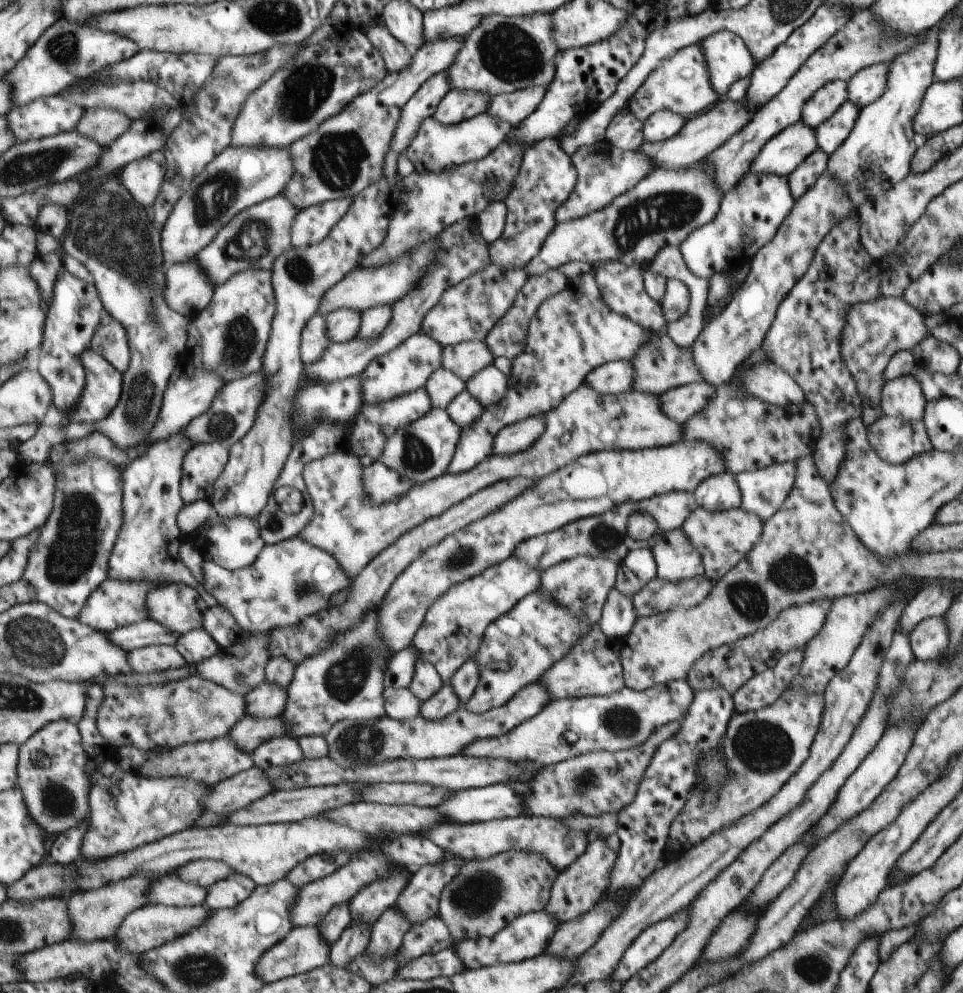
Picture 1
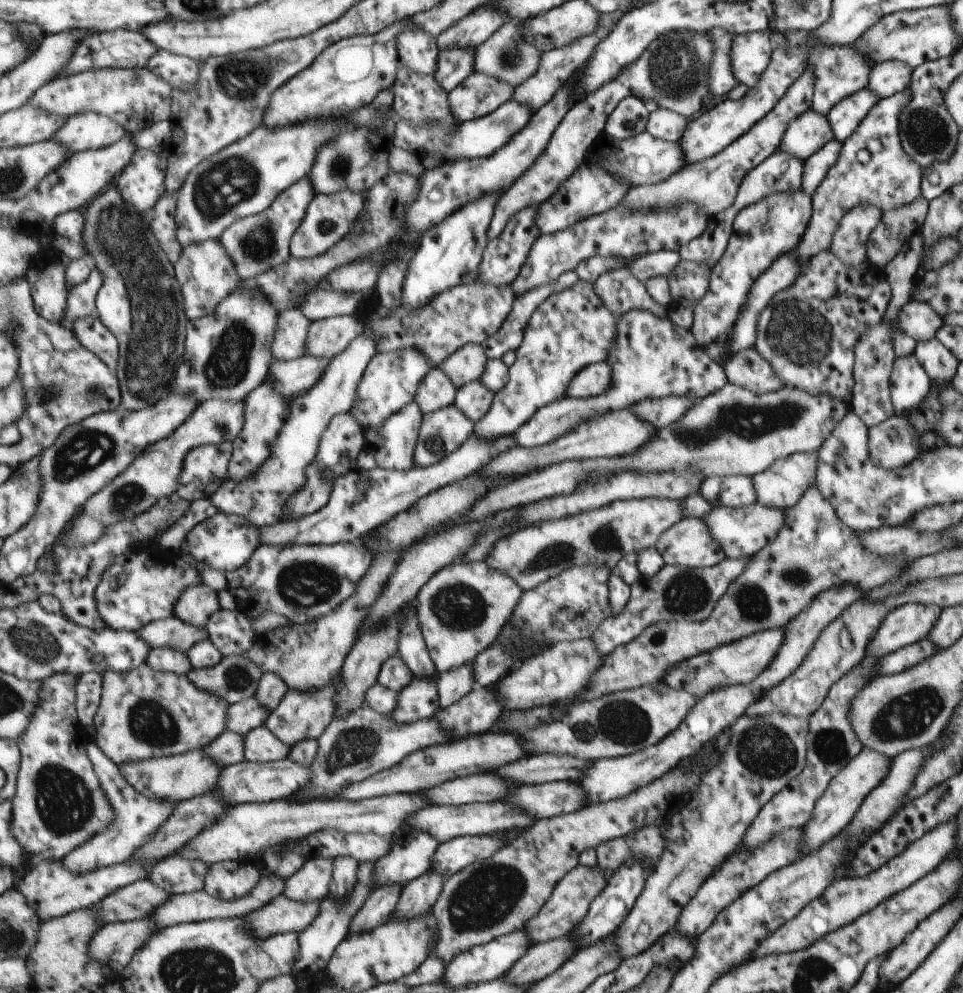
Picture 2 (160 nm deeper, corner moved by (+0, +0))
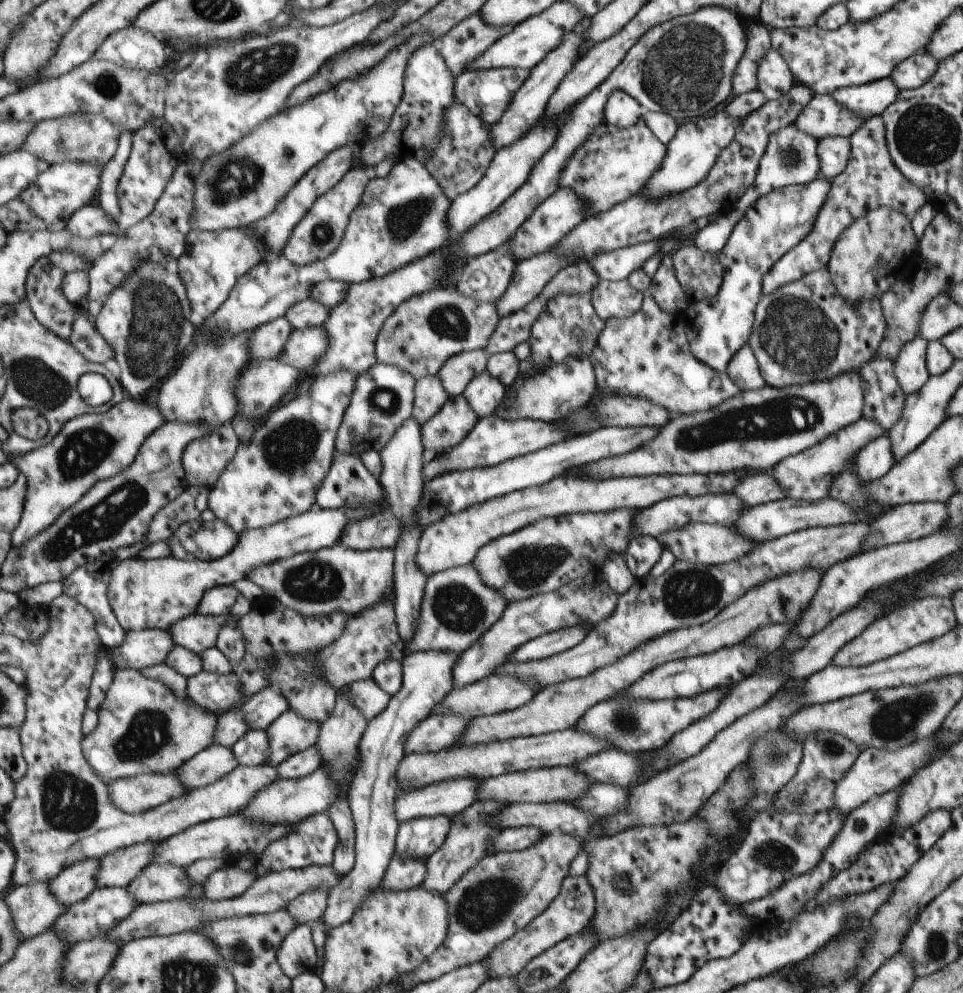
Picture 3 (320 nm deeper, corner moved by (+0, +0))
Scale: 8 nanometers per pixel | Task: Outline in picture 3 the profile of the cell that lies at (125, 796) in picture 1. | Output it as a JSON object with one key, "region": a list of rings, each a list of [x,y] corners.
{"region":[[[89,858],[73,867],[65,868],[51,883],[57,900],[69,907],[85,901],[98,889],[101,860]]]}

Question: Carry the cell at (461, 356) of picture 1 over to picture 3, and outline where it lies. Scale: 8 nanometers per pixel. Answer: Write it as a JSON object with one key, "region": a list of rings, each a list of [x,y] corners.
{"region":[[[484,349],[463,351],[462,353],[449,358],[437,374],[437,376],[442,380],[442,386],[445,388],[445,392],[447,392],[449,398],[463,394],[464,388],[467,384],[469,384],[477,374],[480,374],[481,371],[486,370],[488,359],[488,354]]]}

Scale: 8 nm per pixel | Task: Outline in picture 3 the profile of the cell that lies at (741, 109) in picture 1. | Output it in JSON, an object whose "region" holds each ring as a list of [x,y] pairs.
{"region":[[[642,118],[637,119],[632,126],[627,128],[601,122],[592,130],[588,138],[573,151],[571,158],[566,160],[564,167],[561,167],[558,189],[572,189],[576,198],[587,204],[584,210],[585,218],[592,217],[598,212],[606,211],[613,205],[637,194],[644,187],[646,180],[657,170],[657,167],[661,166],[665,151],[666,145],[647,128]]]}

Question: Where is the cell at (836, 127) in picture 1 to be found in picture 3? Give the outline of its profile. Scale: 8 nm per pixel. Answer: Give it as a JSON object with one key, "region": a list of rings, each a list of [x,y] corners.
{"region":[[[885,77],[862,85],[838,88],[831,95],[846,111],[865,120],[879,116],[895,100],[898,92],[891,78]]]}

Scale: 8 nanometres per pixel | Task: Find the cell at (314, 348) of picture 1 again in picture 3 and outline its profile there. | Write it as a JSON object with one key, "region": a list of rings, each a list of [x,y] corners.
{"region":[[[288,317],[277,318],[251,333],[249,348],[253,350],[255,359],[278,360],[285,354],[285,348],[295,331]]]}

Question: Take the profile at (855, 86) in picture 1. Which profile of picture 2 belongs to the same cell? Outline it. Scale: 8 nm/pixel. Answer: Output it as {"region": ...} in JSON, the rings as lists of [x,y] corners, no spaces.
{"region":[[[899,60],[885,61],[871,66],[867,74],[865,88],[871,90],[877,98],[889,97],[895,92],[905,90],[910,84],[913,69]]]}

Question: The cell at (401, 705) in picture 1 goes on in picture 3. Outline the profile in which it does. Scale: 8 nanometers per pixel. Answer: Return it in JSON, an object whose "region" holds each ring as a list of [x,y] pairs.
{"region":[[[374,679],[357,681],[349,688],[343,688],[343,692],[353,700],[353,706],[357,706],[357,710],[363,712],[368,721],[384,712],[392,700]]]}

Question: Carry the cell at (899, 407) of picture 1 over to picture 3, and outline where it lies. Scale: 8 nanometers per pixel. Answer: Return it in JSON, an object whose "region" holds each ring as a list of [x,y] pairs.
{"region":[[[919,336],[901,347],[892,362],[893,374],[905,396],[914,393],[927,380],[926,346],[928,341]]]}

